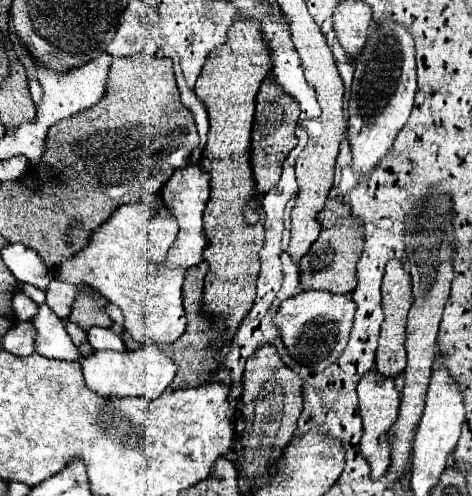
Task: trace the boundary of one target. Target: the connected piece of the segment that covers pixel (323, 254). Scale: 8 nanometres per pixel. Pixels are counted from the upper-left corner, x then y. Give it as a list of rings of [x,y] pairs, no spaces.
[[[329,198],[323,210],[317,214],[321,224],[319,238],[303,254],[299,262],[299,278],[303,290],[327,290],[333,294],[349,294],[355,286],[355,264],[363,250],[363,228],[357,218],[349,214],[349,208],[339,198]]]

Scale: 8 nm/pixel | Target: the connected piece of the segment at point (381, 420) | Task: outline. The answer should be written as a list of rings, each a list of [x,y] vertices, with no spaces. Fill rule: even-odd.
[[[375,370],[367,372],[359,384],[357,384],[357,396],[359,396],[359,416],[363,420],[363,436],[359,442],[359,452],[367,460],[371,468],[371,478],[379,480],[385,476],[389,466],[389,442],[387,432],[391,424],[397,420],[397,408],[399,408],[399,392],[395,390],[393,378],[385,378],[377,374]]]

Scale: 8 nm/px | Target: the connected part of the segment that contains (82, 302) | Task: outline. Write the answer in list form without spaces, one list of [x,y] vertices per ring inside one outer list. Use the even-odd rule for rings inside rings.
[[[77,296],[75,304],[73,304],[73,312],[69,316],[69,320],[73,324],[77,324],[79,328],[83,328],[85,332],[93,326],[103,326],[109,328],[113,324],[113,320],[103,312],[103,304],[105,298],[91,298],[91,296]]]

